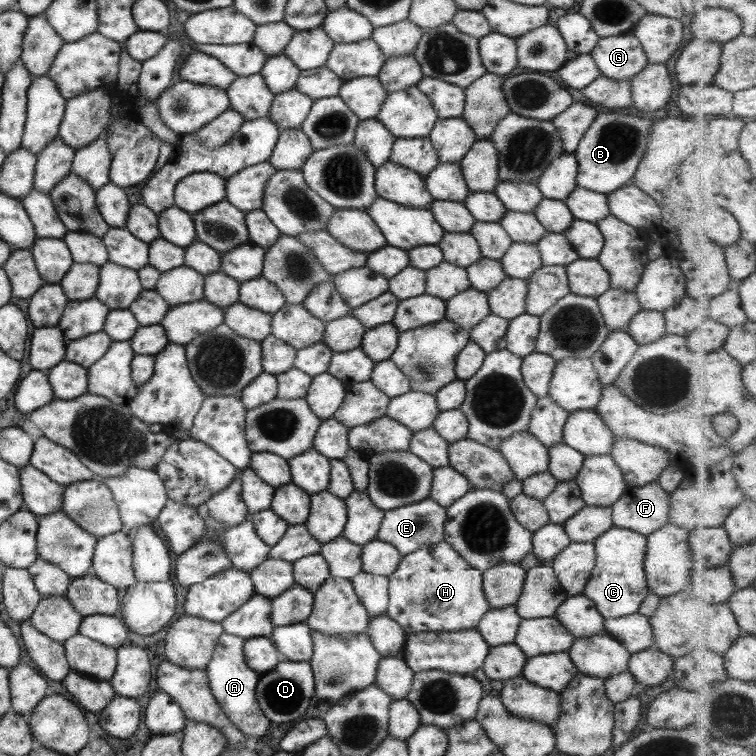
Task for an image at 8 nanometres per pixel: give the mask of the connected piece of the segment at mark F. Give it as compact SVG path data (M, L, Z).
M656 481L641 488L627 486L624 494L610 507L612 526L629 529L645 537L668 522L669 504L670 494L665 493Z

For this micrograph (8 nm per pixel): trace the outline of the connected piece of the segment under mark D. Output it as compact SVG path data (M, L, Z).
M308 661L278 662L275 668L261 675L255 687L255 698L261 713L267 717L269 722L275 722L275 724L301 719L305 710L309 708L309 701L313 699L314 694L313 675Z

